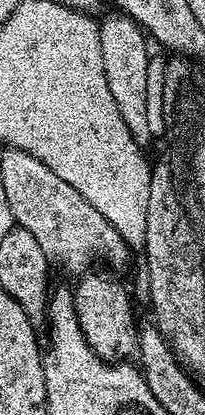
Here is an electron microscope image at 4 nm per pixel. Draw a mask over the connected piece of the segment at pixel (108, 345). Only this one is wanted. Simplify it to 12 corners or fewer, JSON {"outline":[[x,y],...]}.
{"outline":[[108,270],[74,285],[80,329],[94,354],[140,351],[128,292]]}

